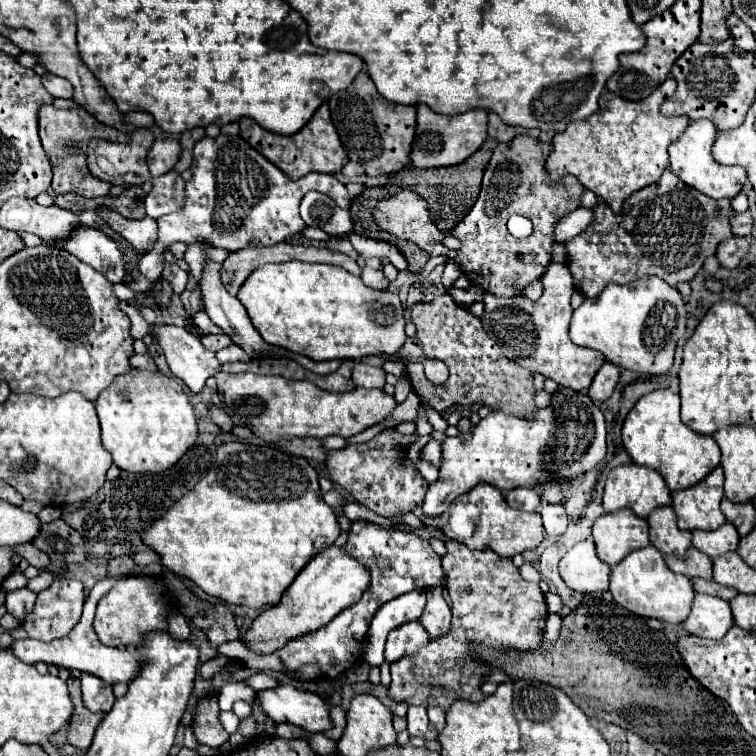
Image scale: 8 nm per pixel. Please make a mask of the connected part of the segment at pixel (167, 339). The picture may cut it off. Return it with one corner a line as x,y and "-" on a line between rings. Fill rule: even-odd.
150,324
150,334
166,354
168,366
194,394
200,394
210,376
220,372
220,362
214,352
202,348
200,340
184,328
168,324

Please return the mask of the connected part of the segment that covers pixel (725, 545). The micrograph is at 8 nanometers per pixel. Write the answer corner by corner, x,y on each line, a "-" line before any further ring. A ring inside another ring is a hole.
730,522
722,524
718,530
712,530
712,532
694,530
692,534
694,534
692,546
698,548
700,552
708,554
710,558
716,558
726,552
734,552
738,548
738,540
740,540
734,524
730,524

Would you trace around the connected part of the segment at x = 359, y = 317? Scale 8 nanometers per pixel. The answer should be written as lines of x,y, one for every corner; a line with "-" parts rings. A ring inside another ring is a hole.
278,262
256,268
250,278
238,290
238,300
246,308
254,328
260,336
274,346
286,348
296,354
304,354
316,362
336,360
336,358
364,358
364,356
392,356
406,340
404,334
404,308
396,294
374,292
366,288
364,282
344,268
330,264
308,264
308,262

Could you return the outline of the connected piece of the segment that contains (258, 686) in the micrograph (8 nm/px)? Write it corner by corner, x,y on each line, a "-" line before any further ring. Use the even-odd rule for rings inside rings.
258,672
258,674
250,676
250,678
246,680
246,684
250,684
250,686
252,686
256,692
260,692
260,690
276,688
276,686
280,684
280,680
278,680
276,676
270,676
270,674
266,674
266,672

